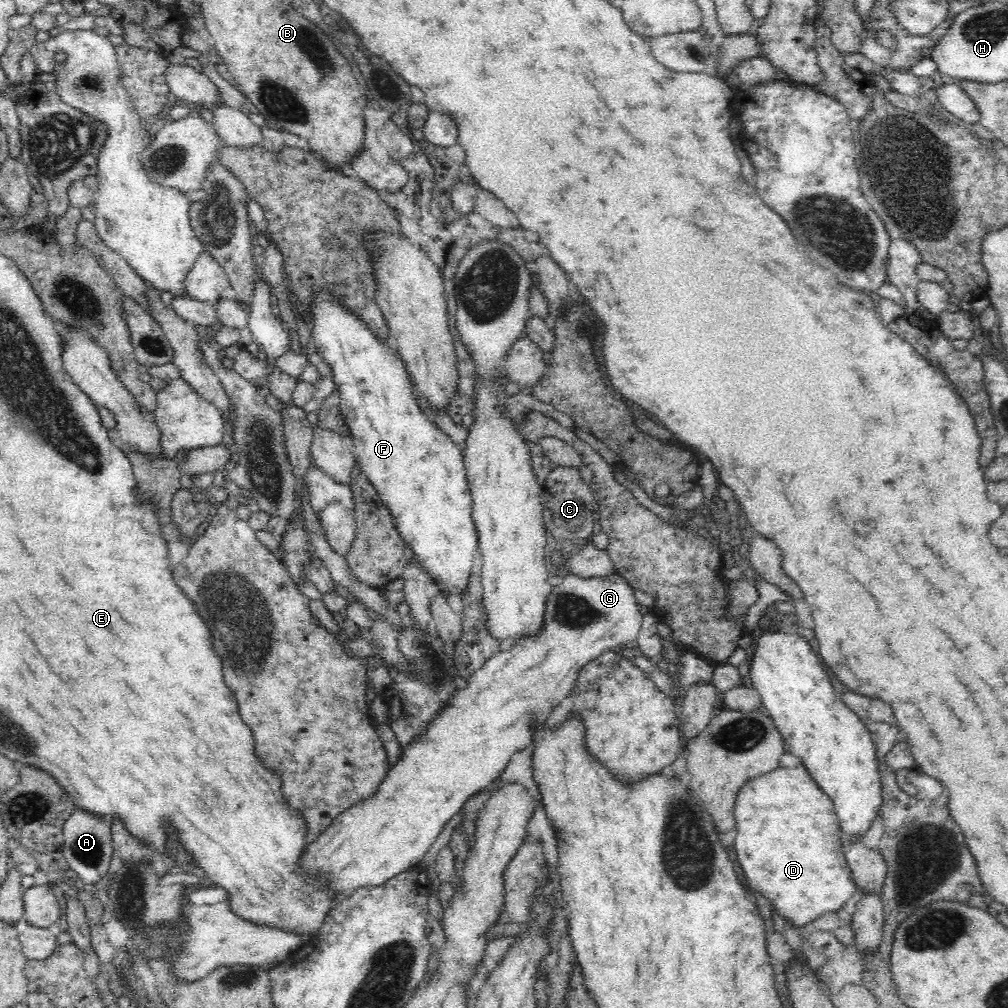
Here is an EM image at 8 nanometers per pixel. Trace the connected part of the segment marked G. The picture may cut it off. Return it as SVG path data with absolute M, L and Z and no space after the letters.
M568 572L569 574L564 577L564 580L553 587L550 596L548 597L544 625L541 628L541 633L535 633L533 637L522 637L521 641L516 641L511 647L506 647L503 650L498 651L492 658L489 658L483 665L471 674L469 678L470 686L455 691L454 698L447 703L446 707L443 707L442 711L431 720L431 724L428 727L425 737L418 739L416 742L409 744L401 753L401 760L393 766L380 784L379 789L375 791L374 795L371 795L369 799L363 799L362 802L355 803L348 810L345 810L342 814L339 814L333 823L326 829L326 832L320 834L310 842L310 846L306 846L300 854L300 860L296 862L298 868L296 868L296 875L299 875L300 871L304 871L304 875L308 877L310 883L316 883L316 885L322 885L324 891L330 893L332 897L332 904L338 904L342 900L346 900L355 890L362 889L363 887L382 886L386 884L391 878L398 876L404 870L410 869L412 866L422 862L422 857L430 846L434 844L434 840L438 838L438 834L442 832L442 828L446 826L446 823L452 816L456 816L461 811L466 801L472 796L486 788L490 784L494 784L503 774L503 770L506 768L511 756L514 753L524 750L527 745L533 742L533 733L546 719L552 714L552 710L568 697L570 690L574 688L574 682L577 681L578 673L582 670L582 667L591 660L598 658L604 651L618 650L624 647L628 647L633 642L637 641L642 626L644 614L640 611L640 603L634 595L635 588L618 573L612 573L611 576L604 577L591 577L584 578L576 575L575 573Z

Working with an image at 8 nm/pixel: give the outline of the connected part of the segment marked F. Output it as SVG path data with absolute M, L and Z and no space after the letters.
M318 292L313 298L310 340L331 370L330 378L340 395L338 409L345 418L356 448L357 464L386 504L399 537L414 550L419 565L428 577L432 576L442 586L456 586L464 590L474 566L479 537L473 520L473 499L460 446L420 409L416 392L413 391L413 381L397 349L383 344L358 316L350 309L343 308L330 292Z

